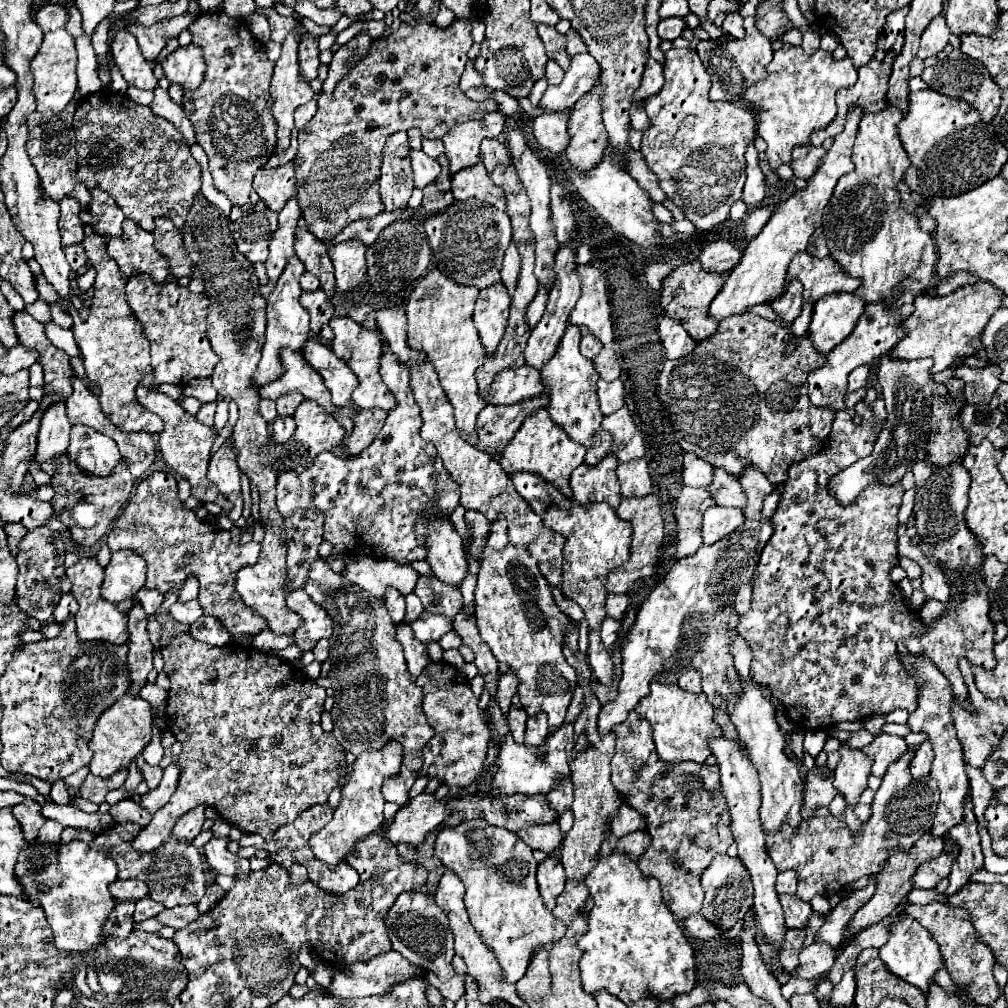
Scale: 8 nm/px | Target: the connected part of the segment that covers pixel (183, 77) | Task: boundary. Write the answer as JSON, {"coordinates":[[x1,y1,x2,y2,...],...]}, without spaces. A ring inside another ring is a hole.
{"coordinates":[[195,44,179,46,165,58,163,70,169,82,177,82,183,90,193,90,203,82,205,76,203,50]]}

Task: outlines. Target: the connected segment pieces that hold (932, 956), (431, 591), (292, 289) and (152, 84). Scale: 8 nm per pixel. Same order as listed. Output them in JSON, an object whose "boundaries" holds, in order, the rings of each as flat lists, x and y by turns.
{"boundaries":[[[903,916,899,918,893,928,891,928,891,938,889,942,879,950,881,960,887,964,887,968,903,978,905,982,913,984,915,988,929,992,929,986,935,982,935,972,943,966,943,958,939,954,939,944,931,938,931,934,917,924,917,920,913,920,911,916]],[[421,576,417,582,417,592,425,610,433,614,443,614,449,622,455,622,455,616,461,612,463,596,457,588,441,584,435,576]],[[291,256,287,260,287,266,273,290,273,294,267,300,267,332,265,332,265,346,263,346,263,358,257,366,257,372,253,376,253,380,257,380,257,388,261,388,261,384,269,384,273,380,277,380,277,376,281,376,281,362,277,356,279,348,301,348,307,340,309,334,309,312,299,304,299,296,303,292,299,278,305,274,305,266,297,256]],[[121,30,115,36,113,60,129,86,137,86,137,88,145,88,145,90,157,88,157,78,153,74,153,66,143,58,141,48,131,32]]]}

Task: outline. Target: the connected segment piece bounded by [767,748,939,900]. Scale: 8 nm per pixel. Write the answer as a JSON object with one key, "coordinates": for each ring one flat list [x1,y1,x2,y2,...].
{"coordinates":[[909,748,895,764,893,768,889,768,887,776,883,778,881,788,875,792,875,800,873,800,873,814,871,820,865,822,863,830,859,834,851,834,845,822,839,822,829,808,819,808,817,816,813,820,803,820,801,822,801,832,797,832,797,836,793,836,793,840,789,840,789,836,767,836,767,848,769,848,769,856,773,860,773,864,777,866,777,870,795,870,799,874,799,888,797,894,801,896,801,900,811,900,815,894,821,896,831,896,835,892,845,890,849,884,853,884,855,880,863,878,863,876,871,876,875,872,879,872,883,868,883,864,889,860,889,856,893,856,893,852,905,852,909,848,913,848,913,844,931,830,933,824,933,816,935,816,935,806,939,800,939,788,937,782,931,776,921,776,921,778,913,778,909,768,911,768,911,760,915,756,915,748]]}

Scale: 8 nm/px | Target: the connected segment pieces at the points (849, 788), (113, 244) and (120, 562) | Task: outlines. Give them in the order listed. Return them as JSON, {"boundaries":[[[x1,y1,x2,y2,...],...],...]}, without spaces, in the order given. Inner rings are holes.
{"boundaries":[[[841,746,841,762,835,768,835,788,845,798,849,806,859,802,861,792,867,788,867,778,871,776,871,764,861,750,851,750]],[[129,218,123,222,123,234,109,238,107,252,119,264,123,276,149,272,157,282,163,282,169,276,169,264,165,256,155,250,153,234,139,228]],[[119,550,111,556,105,568,105,582,101,586,101,596,109,602,123,602,133,598,145,586,145,562,135,552]]]}

